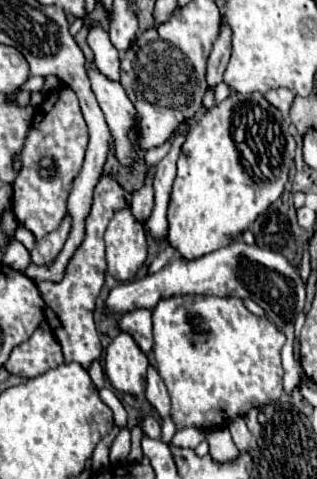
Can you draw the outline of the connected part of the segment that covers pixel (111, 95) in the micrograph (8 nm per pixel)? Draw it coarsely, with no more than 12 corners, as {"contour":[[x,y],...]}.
{"contour":[[88,70],[92,92],[112,130],[116,156],[132,164],[128,132],[136,108],[120,82]]}

